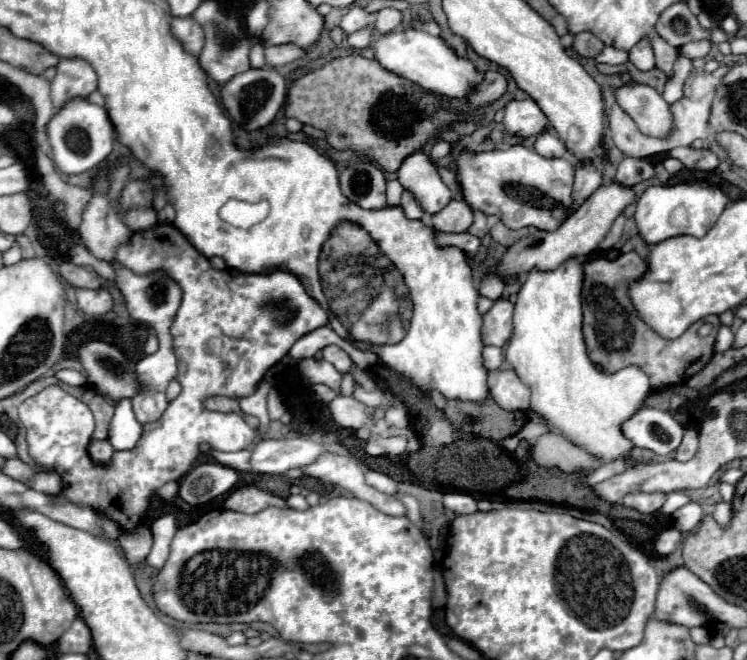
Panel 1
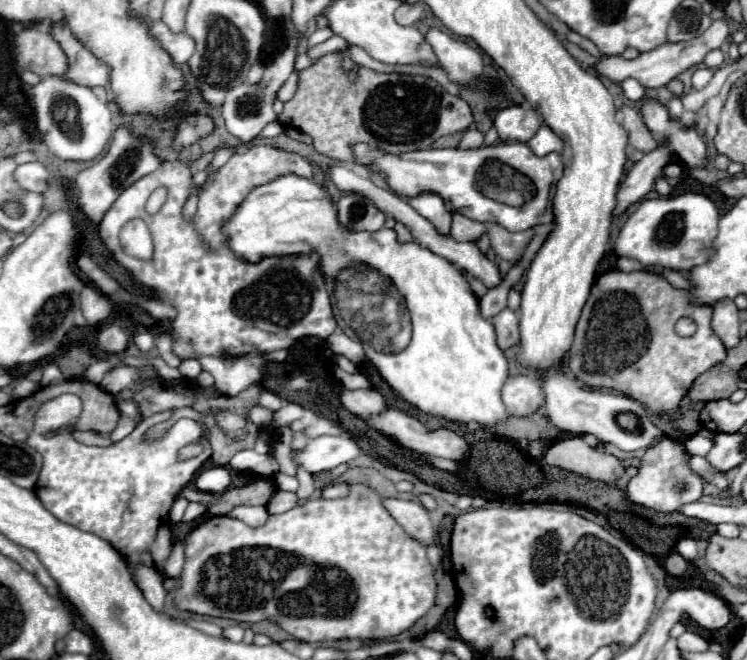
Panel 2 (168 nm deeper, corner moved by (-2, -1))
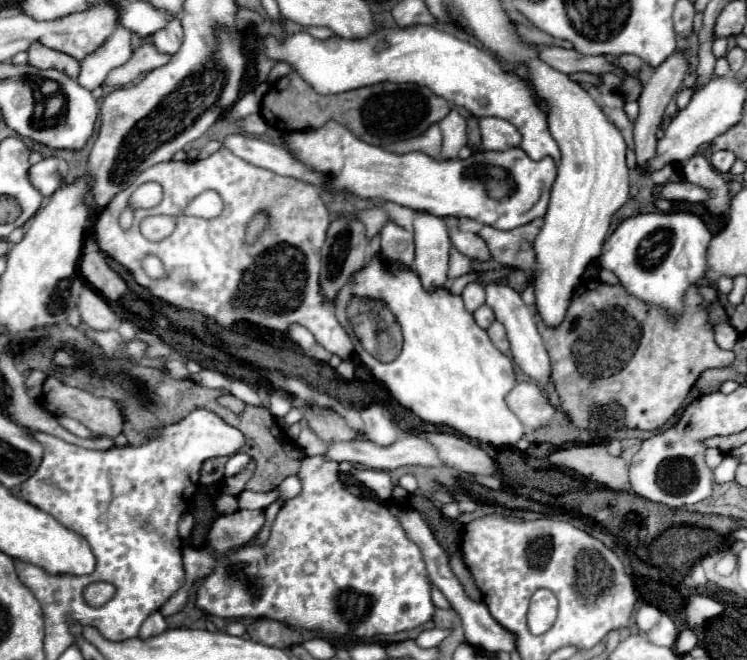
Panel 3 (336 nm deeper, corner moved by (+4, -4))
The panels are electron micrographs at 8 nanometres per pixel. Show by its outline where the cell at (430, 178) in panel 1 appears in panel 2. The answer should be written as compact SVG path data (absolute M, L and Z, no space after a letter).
M421 194L417 198L409 198L409 204L423 218L427 218L439 234L451 232L451 212L445 208L445 202L441 202L441 198L437 198L435 194Z

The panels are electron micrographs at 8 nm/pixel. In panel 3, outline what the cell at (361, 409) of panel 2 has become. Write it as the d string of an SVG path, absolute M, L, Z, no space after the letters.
M379 401L369 403L361 409L361 419L365 423L365 437L377 445L391 445L397 441L397 429L385 407Z

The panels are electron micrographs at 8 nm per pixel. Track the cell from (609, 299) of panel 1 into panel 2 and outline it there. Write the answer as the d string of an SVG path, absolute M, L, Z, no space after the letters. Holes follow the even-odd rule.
M607 272L599 276L591 288L589 300L583 308L583 314L577 322L575 340L565 354L565 364L571 370L575 378L579 378L589 388L609 388L617 390L637 402L641 402L647 410L651 410L657 416L669 416L673 422L679 404L689 392L691 384L707 372L711 366L719 364L727 356L727 348L723 342L713 334L711 326L711 308L709 306L695 306L691 302L689 290L677 290L673 288L665 278L647 274L647 272ZM689 316L697 322L697 332L689 338L677 338L675 324L679 318Z

